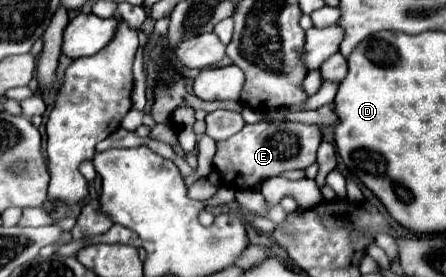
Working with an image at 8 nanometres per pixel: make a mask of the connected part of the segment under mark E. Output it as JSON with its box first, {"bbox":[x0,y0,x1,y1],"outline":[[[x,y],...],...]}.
{"bbox":[214,121,322,191],"outline":[[[276,121],[276,123],[254,123],[226,141],[220,141],[214,155],[214,169],[220,175],[224,187],[242,191],[254,189],[270,177],[278,177],[290,169],[306,169],[316,161],[316,149],[322,143],[322,131],[318,125]]]}

